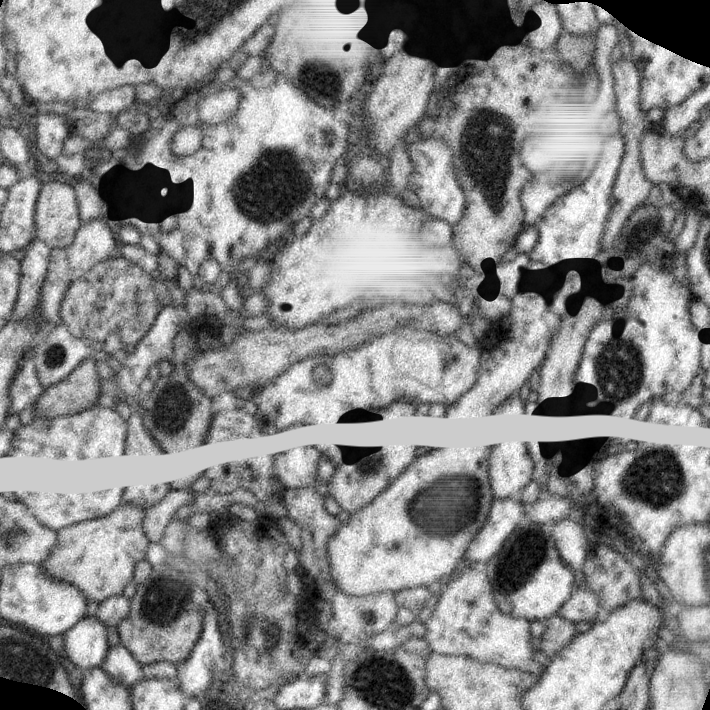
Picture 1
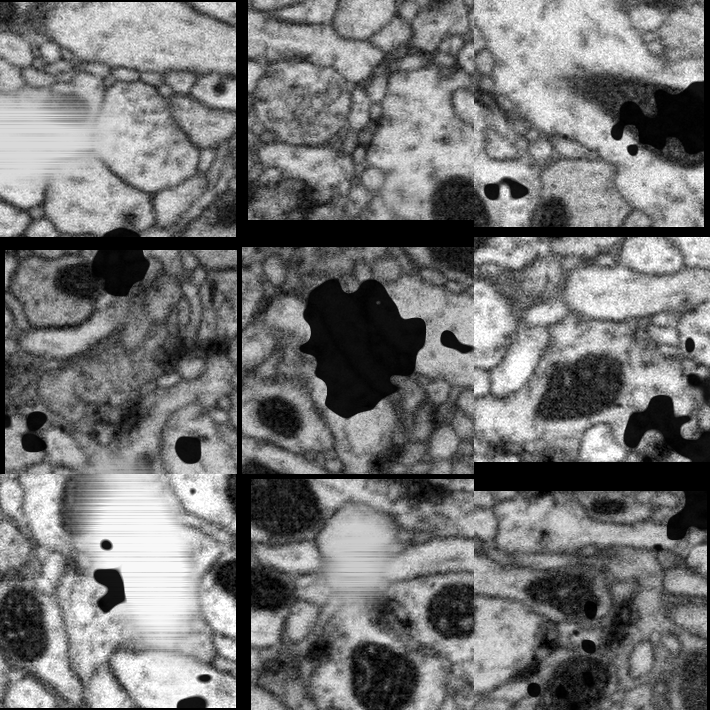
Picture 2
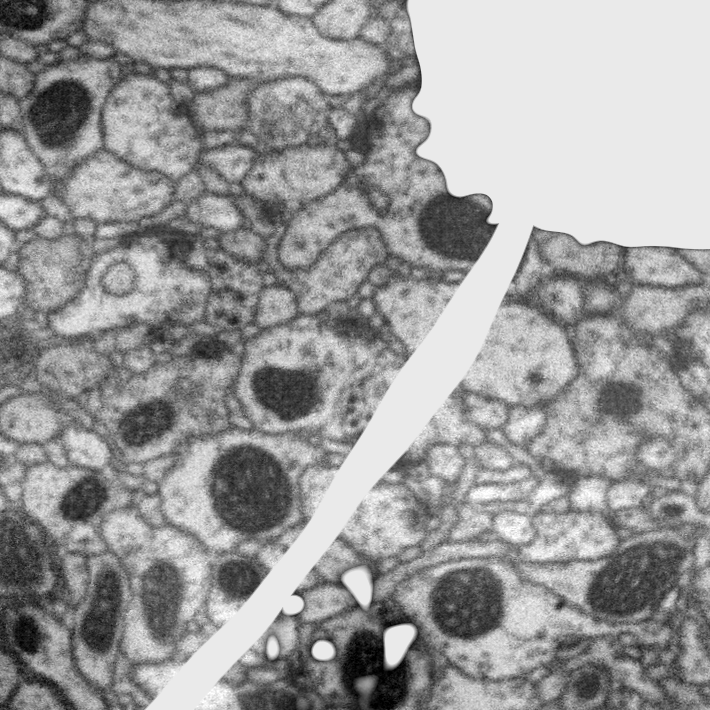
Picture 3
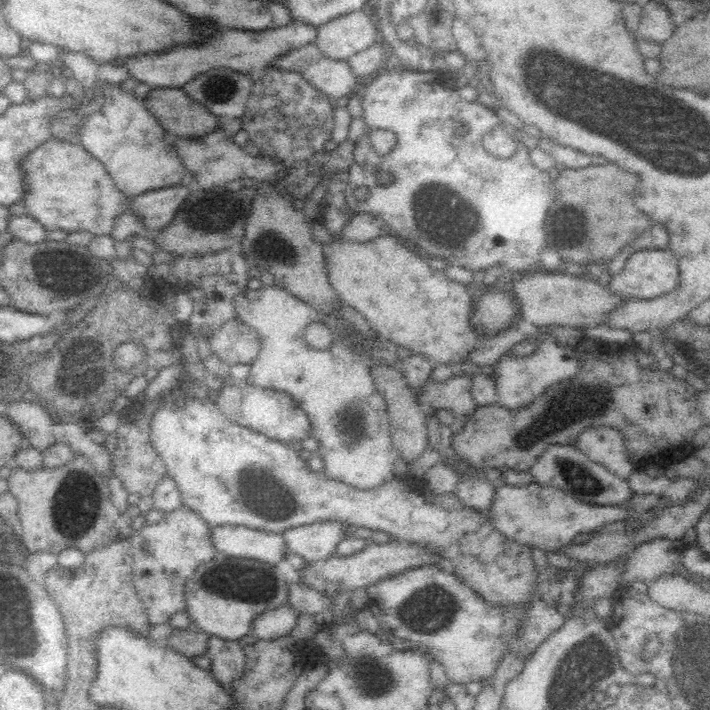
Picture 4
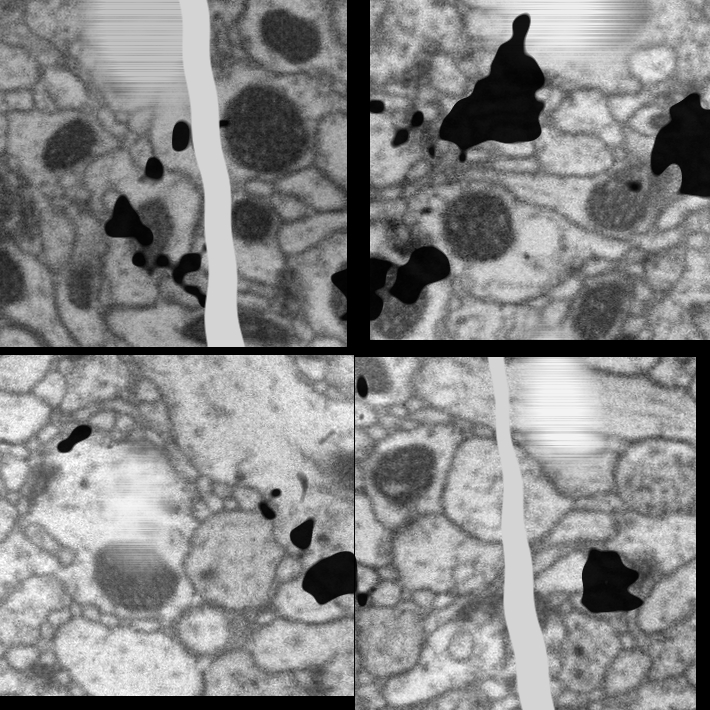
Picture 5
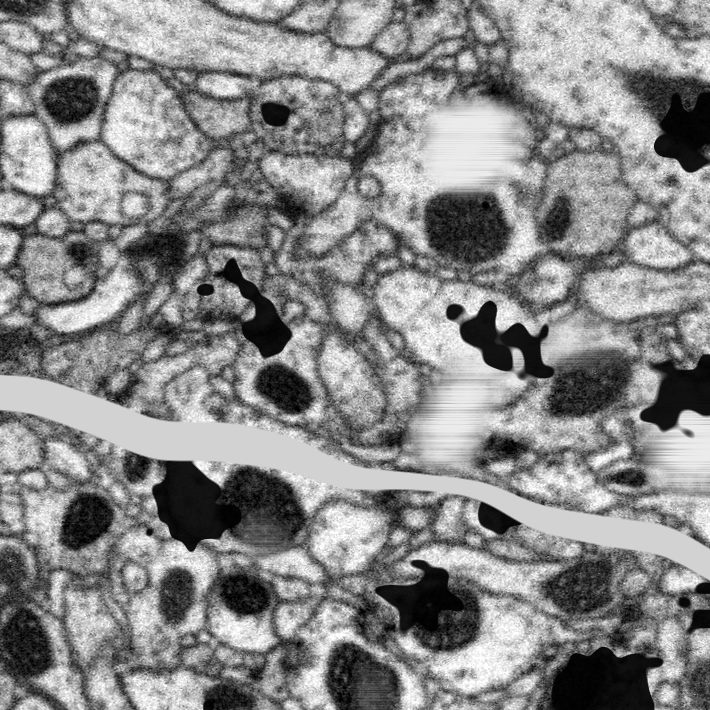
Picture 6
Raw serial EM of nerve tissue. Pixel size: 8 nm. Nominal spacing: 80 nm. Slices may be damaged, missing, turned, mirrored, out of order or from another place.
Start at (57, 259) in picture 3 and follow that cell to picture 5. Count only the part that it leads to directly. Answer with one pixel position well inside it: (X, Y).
(389, 641)

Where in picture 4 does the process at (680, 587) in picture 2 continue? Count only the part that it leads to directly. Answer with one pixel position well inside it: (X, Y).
(698, 563)

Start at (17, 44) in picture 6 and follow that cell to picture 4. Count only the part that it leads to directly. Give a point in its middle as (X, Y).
(0, 38)

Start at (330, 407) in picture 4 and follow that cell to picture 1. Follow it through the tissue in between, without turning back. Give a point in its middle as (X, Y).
(413, 364)

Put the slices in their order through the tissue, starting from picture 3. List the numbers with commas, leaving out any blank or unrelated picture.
3, 5, 6, 2, 1, 4

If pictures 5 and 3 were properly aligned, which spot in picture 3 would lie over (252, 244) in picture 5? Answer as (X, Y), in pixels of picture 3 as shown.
(237, 600)

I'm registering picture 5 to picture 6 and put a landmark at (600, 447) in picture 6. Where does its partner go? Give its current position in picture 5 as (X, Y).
(621, 88)

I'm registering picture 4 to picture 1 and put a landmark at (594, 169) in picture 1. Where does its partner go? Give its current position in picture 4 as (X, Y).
(607, 507)

